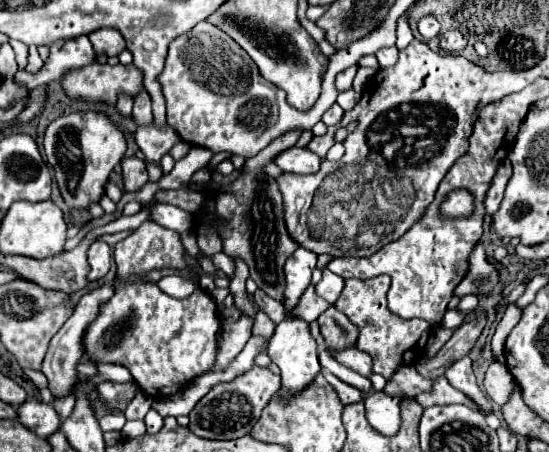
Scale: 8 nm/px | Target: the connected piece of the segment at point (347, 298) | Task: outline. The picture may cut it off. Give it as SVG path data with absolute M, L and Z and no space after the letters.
M380 275L369 281L349 279L349 281L345 281L345 287L343 287L335 307L341 313L345 313L357 327L361 327L357 349L361 349L373 357L373 373L379 373L385 379L391 379L397 369L401 369L403 365L415 363L415 359L425 353L427 339L431 335L431 325L421 319L407 321L407 319L401 319L399 315L393 315L387 307L387 299L385 299L387 289L389 289L388 275Z

